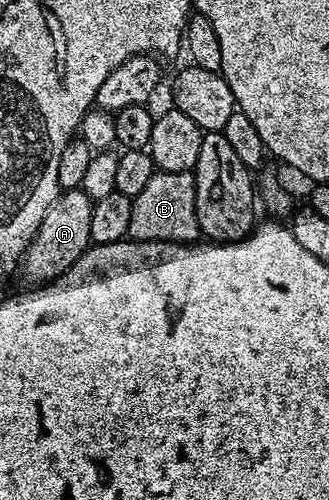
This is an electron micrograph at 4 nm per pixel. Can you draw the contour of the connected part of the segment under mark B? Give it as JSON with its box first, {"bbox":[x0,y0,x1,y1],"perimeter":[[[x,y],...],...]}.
{"bbox":[129,171,201,244],"perimeter":[[[154,171],[151,182],[133,197],[129,236],[134,240],[166,240],[172,244],[192,244],[201,236],[195,214],[197,183],[192,172]]]}

